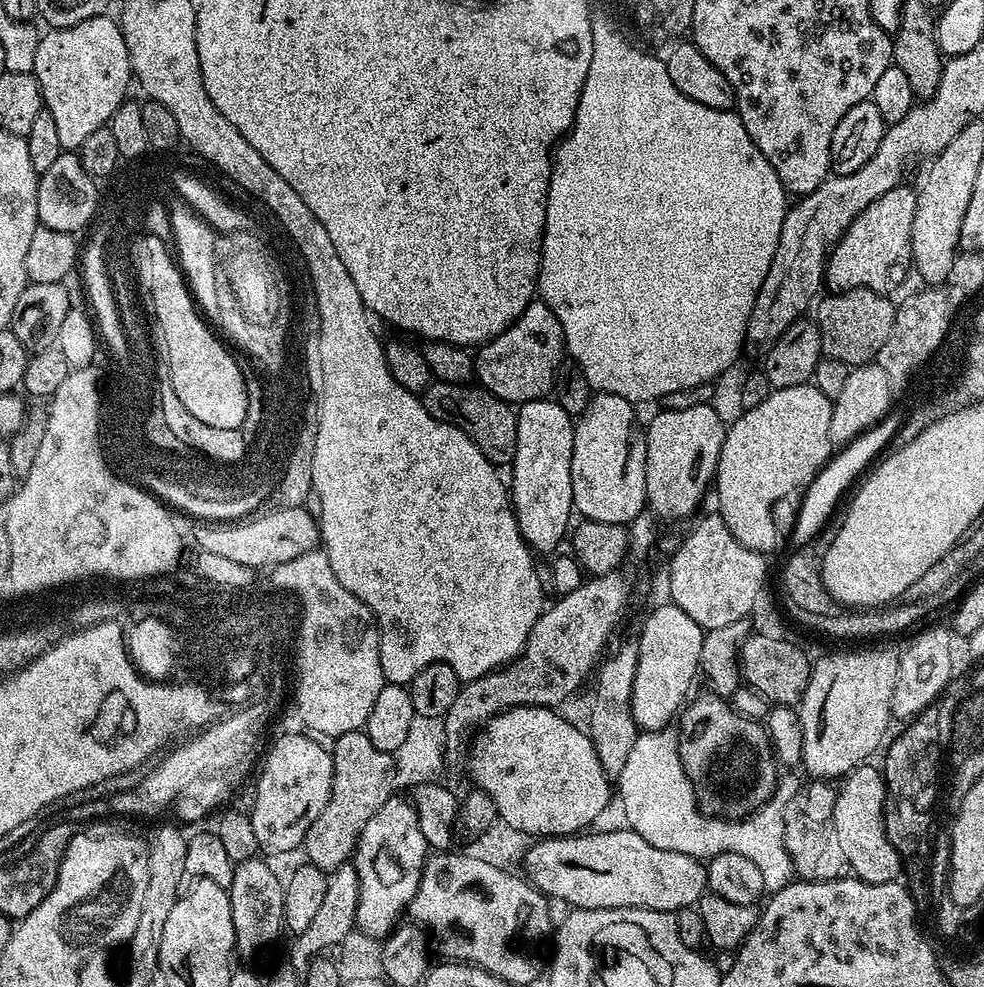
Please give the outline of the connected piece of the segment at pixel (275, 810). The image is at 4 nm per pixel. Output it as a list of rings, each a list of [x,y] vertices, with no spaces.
[[[302,733],[277,735],[274,740],[276,741],[272,745],[269,743],[263,753],[262,763],[258,768],[260,776],[257,775],[254,780],[257,784],[257,797],[250,809],[254,838],[258,838],[260,852],[269,857],[292,852],[295,848],[297,851],[303,845],[306,830],[310,830],[310,826],[314,826],[314,818],[318,818],[318,814],[326,810],[326,802],[332,793],[332,754],[329,749],[318,746],[311,735]]]

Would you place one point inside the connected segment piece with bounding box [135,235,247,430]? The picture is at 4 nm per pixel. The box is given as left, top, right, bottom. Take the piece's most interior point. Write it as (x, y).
(207, 379)

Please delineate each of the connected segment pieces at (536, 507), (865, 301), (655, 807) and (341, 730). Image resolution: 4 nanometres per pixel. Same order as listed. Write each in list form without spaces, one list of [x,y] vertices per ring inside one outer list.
[[[555,399],[531,400],[519,405],[515,413],[517,422],[516,454],[510,463],[510,499],[512,511],[516,514],[518,530],[533,553],[555,553],[560,543],[565,543],[573,523],[574,509],[572,507],[572,483],[570,482],[570,462],[574,450],[574,417],[566,414]]]
[[[855,288],[825,295],[814,308],[814,319],[822,338],[824,356],[841,360],[849,366],[875,361],[882,346],[886,346],[886,338],[890,338],[890,330],[894,330],[897,305],[888,300],[891,299],[885,293],[869,288]]]
[[[644,730],[639,733],[634,742],[634,750],[630,750],[626,758],[626,766],[622,766],[622,774],[618,778],[618,804],[624,807],[624,816],[628,819],[627,827],[637,832],[646,842],[661,846],[688,846],[697,844],[700,848],[708,848],[709,857],[717,856],[720,852],[737,852],[750,858],[758,870],[762,870],[762,878],[769,893],[782,890],[794,879],[790,854],[786,850],[784,837],[784,811],[786,806],[800,791],[801,781],[792,776],[781,775],[776,781],[776,790],[767,804],[764,804],[743,818],[721,818],[713,816],[701,809],[700,801],[696,799],[696,791],[688,781],[686,770],[682,766],[682,758],[678,754],[678,736],[672,730]]]
[[[317,548],[314,551],[307,551],[306,554],[299,555],[298,558],[291,559],[289,562],[273,565],[268,576],[269,584],[278,590],[288,590],[294,594],[300,604],[300,626],[298,628],[298,640],[296,642],[296,683],[294,690],[300,693],[300,712],[306,718],[307,722],[312,724],[310,732],[325,731],[334,738],[342,734],[361,731],[368,723],[370,711],[374,708],[375,699],[381,694],[385,686],[384,671],[382,670],[381,654],[380,654],[380,631],[373,618],[372,611],[358,597],[347,590],[335,577],[334,570],[330,567],[329,556],[323,549]]]

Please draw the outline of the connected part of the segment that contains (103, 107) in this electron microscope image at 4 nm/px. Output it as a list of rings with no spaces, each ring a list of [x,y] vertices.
[[[108,14],[92,16],[69,28],[52,28],[48,33],[44,32],[37,42],[37,54],[31,73],[40,87],[44,107],[54,118],[58,142],[62,142],[65,150],[80,149],[89,134],[94,134],[94,130],[105,127],[111,121],[114,110],[118,110],[118,106],[129,95],[128,83],[133,83],[134,80],[124,35],[119,23],[113,17],[111,20]]]

